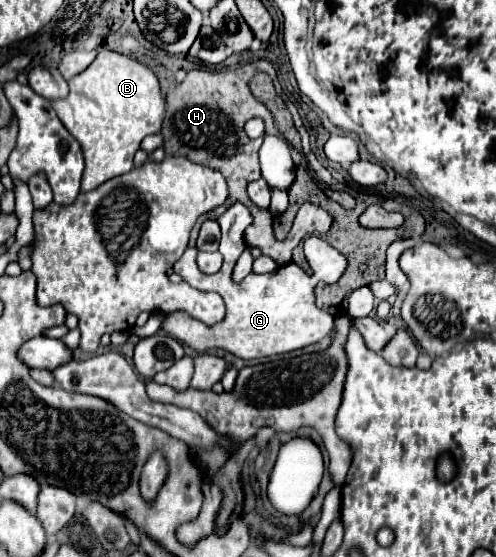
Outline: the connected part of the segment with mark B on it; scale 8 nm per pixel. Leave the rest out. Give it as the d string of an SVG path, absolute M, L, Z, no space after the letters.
M103 49L83 73L71 77L69 95L51 101L51 105L61 123L81 145L85 159L81 193L99 187L115 175L129 173L141 141L161 131L165 115L165 101L155 73L139 61L109 49Z

